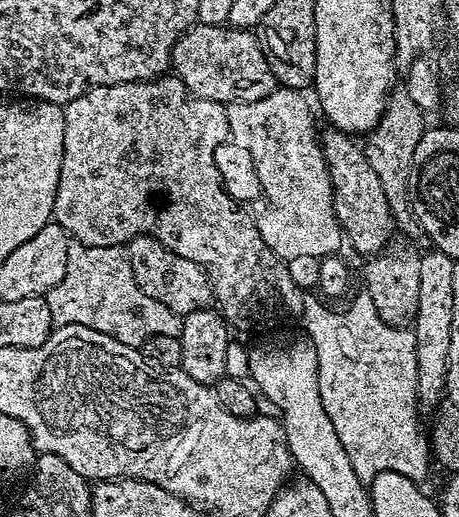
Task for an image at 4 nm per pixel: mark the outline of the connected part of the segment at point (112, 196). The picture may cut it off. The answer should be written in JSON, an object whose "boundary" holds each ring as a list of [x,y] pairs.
{"boundary":[[[169,78],[90,88],[64,105],[61,173],[51,213],[56,227],[65,229],[78,244],[104,248],[128,245],[137,236],[154,236],[164,248],[195,262],[207,274],[230,325],[300,321],[306,293],[263,242],[252,215],[225,189],[226,181],[217,169],[217,148],[229,138],[226,105],[187,94],[180,83],[165,79]]]}

